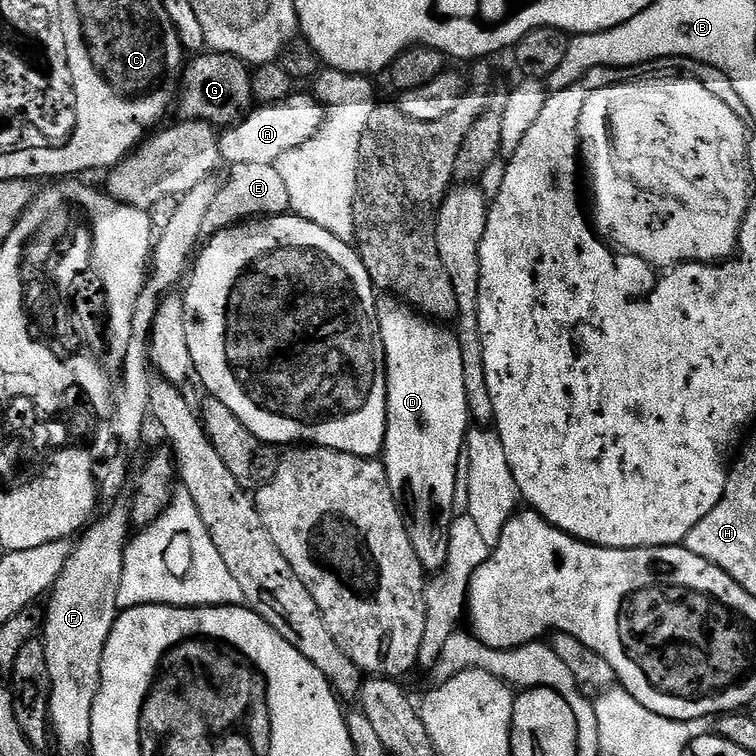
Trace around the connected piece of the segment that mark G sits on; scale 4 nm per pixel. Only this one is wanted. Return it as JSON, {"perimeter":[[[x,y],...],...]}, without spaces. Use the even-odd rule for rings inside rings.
{"perimeter":[[[204,50],[185,63],[180,74],[178,112],[186,120],[204,120],[224,130],[241,121],[253,107],[252,75],[249,65],[225,52]]]}

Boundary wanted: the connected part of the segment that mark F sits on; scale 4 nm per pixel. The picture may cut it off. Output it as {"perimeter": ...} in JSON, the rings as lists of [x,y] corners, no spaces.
{"perimeter":[[[113,503],[113,508],[75,541],[69,560],[46,600],[48,621],[45,624],[43,621],[42,639],[48,667],[47,719],[54,744],[56,740],[64,752],[80,752],[83,748],[85,751],[92,742],[92,707],[100,685],[102,654],[118,615],[116,603],[124,550],[130,543],[130,508],[127,503],[120,503]]]}

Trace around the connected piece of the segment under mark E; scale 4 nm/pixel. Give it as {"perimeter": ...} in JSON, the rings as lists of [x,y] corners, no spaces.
{"perimeter":[[[275,164],[270,165],[238,165],[231,169],[232,173],[220,185],[210,210],[206,210],[206,218],[202,221],[205,237],[216,232],[232,228],[257,218],[282,216],[289,211],[290,194],[286,191],[286,182],[282,182],[282,174],[278,174]]]}

